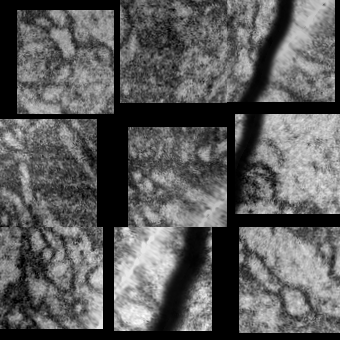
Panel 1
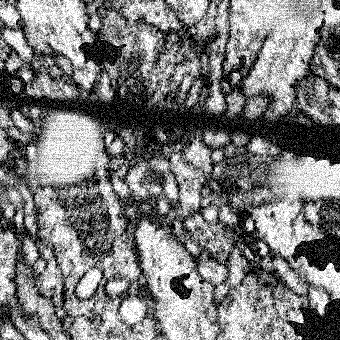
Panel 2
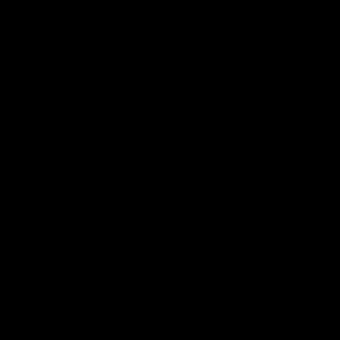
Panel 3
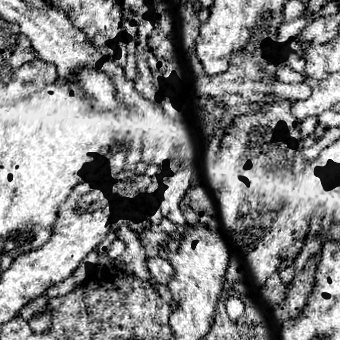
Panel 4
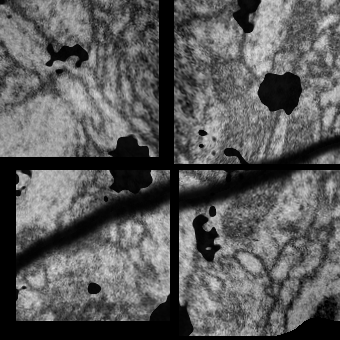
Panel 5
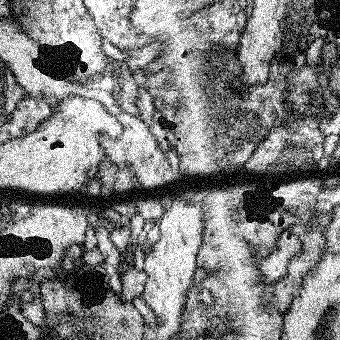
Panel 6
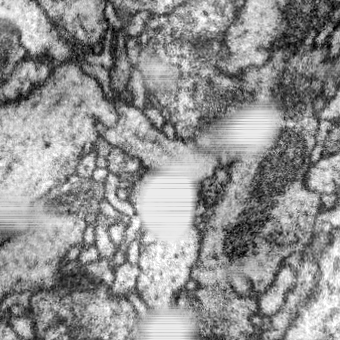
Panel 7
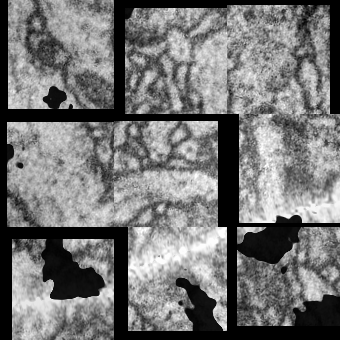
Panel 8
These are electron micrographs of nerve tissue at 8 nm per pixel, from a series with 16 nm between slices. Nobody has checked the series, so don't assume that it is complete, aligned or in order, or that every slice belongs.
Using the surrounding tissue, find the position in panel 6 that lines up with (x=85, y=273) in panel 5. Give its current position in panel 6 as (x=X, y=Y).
(x=88, y=316)

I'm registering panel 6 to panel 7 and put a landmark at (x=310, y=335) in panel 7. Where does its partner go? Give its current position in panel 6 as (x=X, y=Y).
(x=314, y=305)

